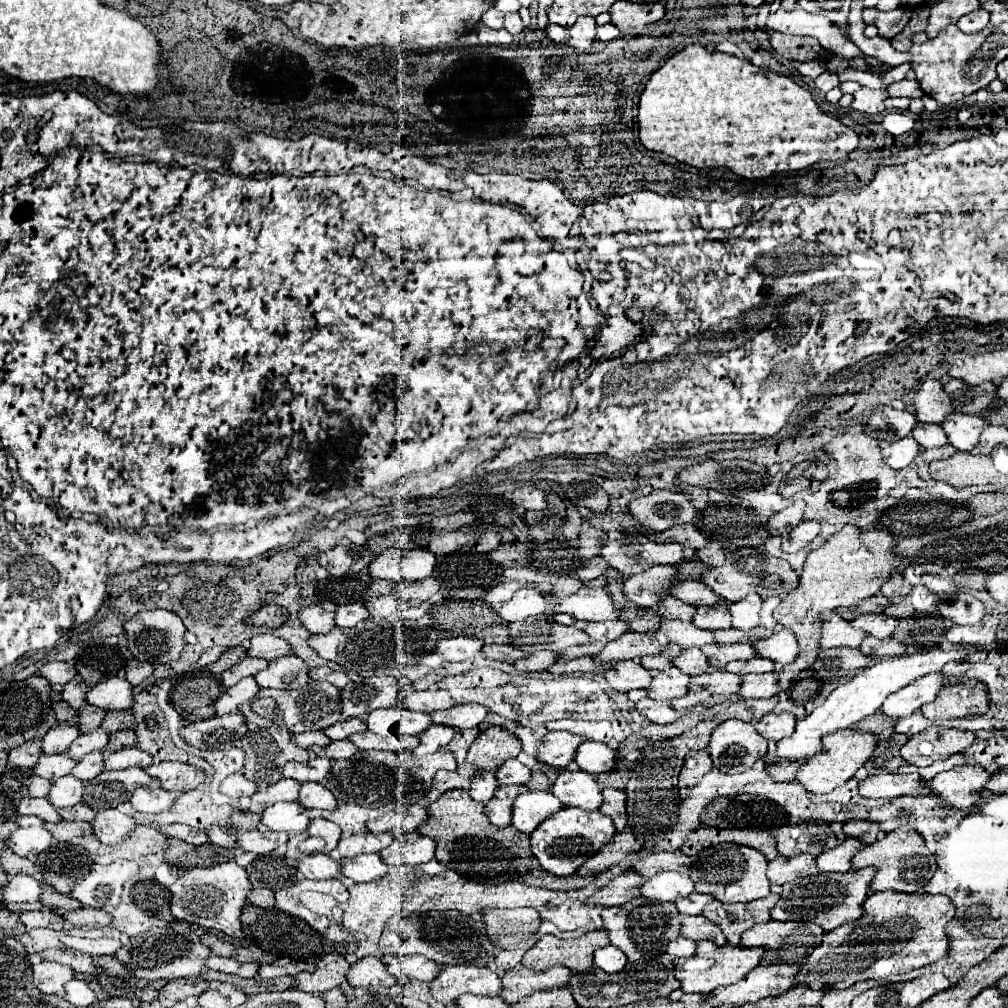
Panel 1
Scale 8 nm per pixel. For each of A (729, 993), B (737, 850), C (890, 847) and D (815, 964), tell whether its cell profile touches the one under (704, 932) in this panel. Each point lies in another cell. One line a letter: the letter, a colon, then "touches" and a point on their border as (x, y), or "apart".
A: apart
B: apart
C: apart
D: apart

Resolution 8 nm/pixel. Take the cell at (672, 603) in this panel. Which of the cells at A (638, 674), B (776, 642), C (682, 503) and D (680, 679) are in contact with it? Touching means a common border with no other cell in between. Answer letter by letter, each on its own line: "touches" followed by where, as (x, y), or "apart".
A: apart
B: apart
C: apart
D: apart

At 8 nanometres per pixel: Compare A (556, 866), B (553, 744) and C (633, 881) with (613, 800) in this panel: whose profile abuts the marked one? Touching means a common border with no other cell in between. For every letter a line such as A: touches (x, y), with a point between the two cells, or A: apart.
A: touches (610, 817)
B: apart
C: apart

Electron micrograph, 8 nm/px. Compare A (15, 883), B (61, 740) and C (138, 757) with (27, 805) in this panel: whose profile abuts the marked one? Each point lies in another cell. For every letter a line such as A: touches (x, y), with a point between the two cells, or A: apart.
A: apart
B: apart
C: apart

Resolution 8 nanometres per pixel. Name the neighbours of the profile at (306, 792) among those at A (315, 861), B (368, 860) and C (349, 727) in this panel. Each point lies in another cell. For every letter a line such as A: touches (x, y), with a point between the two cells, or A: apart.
A: apart
B: apart
C: apart

